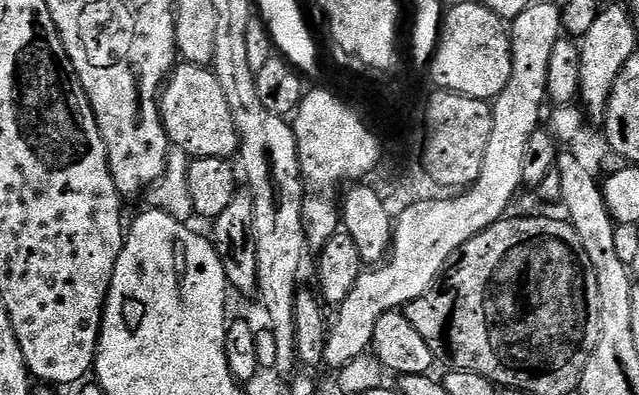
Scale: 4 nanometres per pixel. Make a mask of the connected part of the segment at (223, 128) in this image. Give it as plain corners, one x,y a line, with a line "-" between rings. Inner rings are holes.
179,64
170,74
158,103
162,126
175,150
183,149
187,158
233,158
239,152
238,128
234,125
224,87
216,79
213,68
201,65

